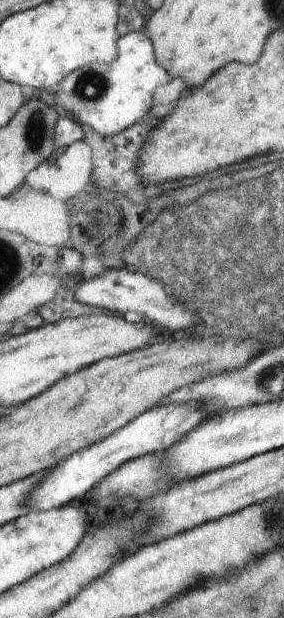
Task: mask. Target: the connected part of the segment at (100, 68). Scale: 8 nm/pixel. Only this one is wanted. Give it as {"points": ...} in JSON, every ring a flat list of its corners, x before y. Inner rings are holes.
{"points":[[144,29,117,37,117,59,109,64,97,62,81,65,57,83,55,97,60,106,80,124,85,124,103,137,117,135,139,122,149,113,153,93,160,85,172,80,161,65,157,65,153,45]]}

